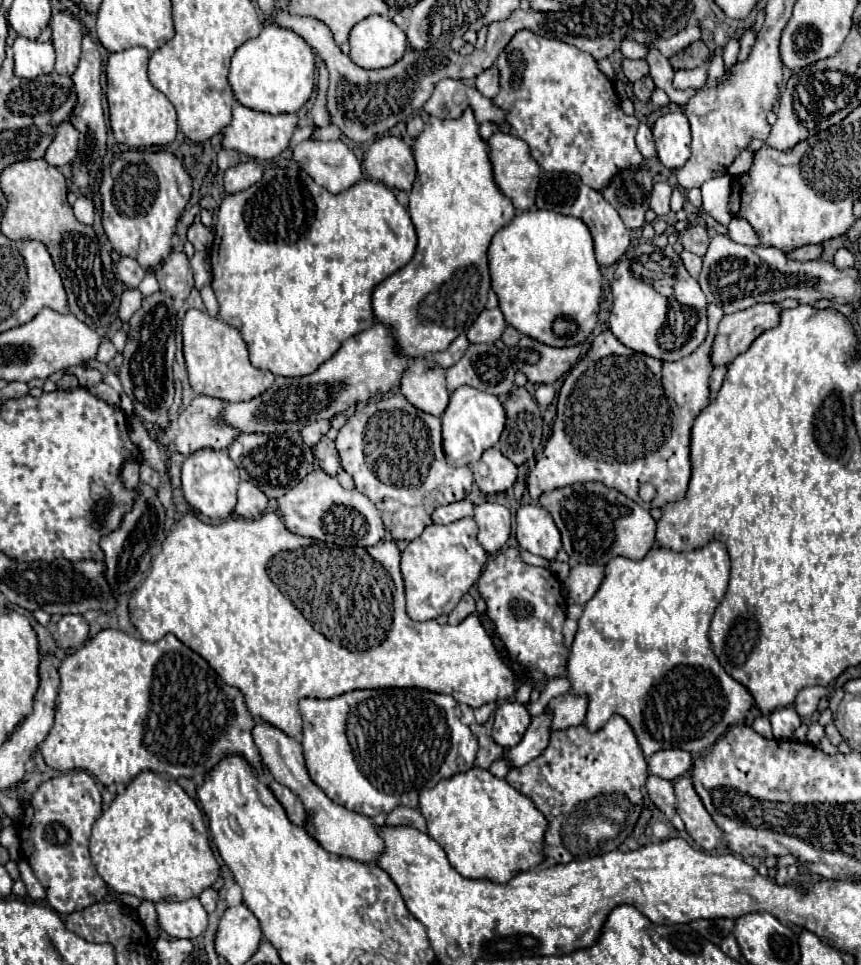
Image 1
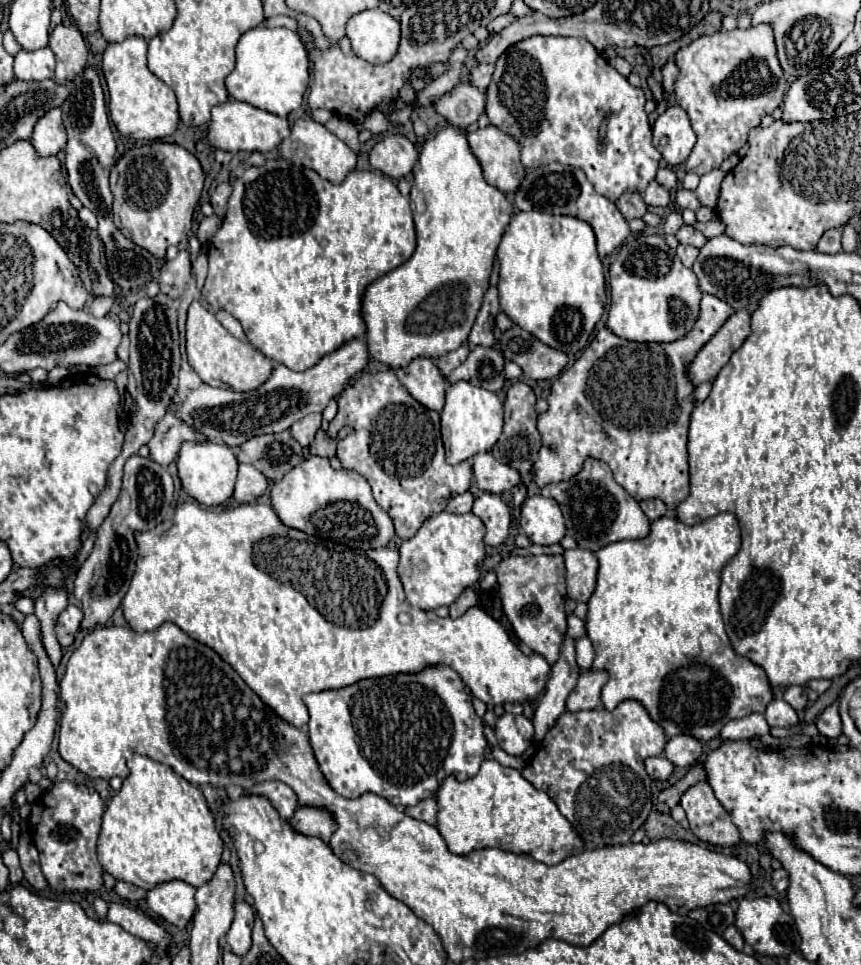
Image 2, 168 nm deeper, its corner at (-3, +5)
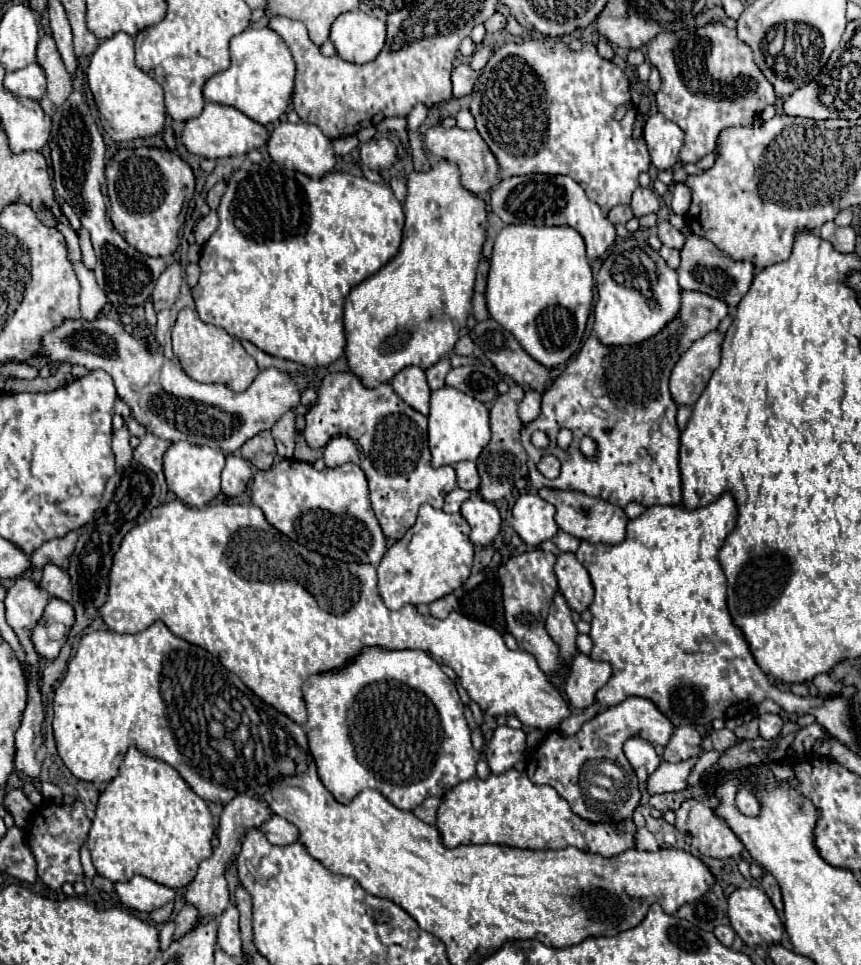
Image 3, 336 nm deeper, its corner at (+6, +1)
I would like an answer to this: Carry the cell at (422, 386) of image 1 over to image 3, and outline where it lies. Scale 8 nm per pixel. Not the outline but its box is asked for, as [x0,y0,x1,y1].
[391,366,431,414]

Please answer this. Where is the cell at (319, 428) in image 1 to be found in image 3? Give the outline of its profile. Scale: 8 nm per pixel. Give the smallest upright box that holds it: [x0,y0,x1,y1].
[271,410,297,458]

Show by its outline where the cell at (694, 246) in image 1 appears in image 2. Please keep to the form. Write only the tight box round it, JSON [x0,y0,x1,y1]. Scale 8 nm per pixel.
[676,224,706,248]

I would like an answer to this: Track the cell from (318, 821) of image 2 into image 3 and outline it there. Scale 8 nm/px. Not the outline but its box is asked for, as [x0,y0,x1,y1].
[261,814,299,846]

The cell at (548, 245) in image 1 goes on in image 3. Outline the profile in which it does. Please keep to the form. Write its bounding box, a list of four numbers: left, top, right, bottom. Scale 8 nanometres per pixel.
[485,224,593,368]

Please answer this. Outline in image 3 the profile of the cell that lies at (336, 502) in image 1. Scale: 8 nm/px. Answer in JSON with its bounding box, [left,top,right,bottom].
[251,460,387,564]

